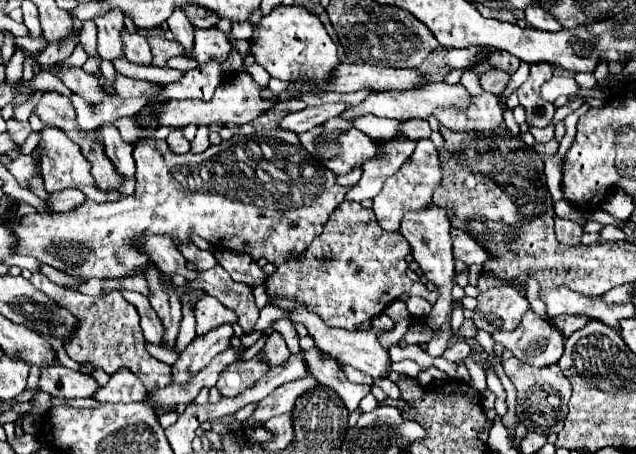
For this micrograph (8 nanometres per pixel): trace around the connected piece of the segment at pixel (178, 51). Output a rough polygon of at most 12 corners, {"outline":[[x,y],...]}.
{"outline":[[147,37],[155,67],[171,57],[185,55],[175,39]]}

